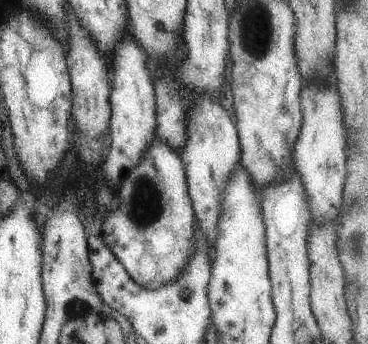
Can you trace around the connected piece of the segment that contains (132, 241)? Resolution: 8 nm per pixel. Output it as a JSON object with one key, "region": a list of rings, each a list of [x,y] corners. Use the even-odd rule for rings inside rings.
{"region":[[[154,135],[140,162],[123,178],[111,210],[104,221],[99,223],[100,228],[95,234],[99,235],[112,255],[121,262],[129,277],[145,290],[155,290],[178,278],[195,247],[192,236],[194,213],[179,154],[166,143],[159,142]]]}

